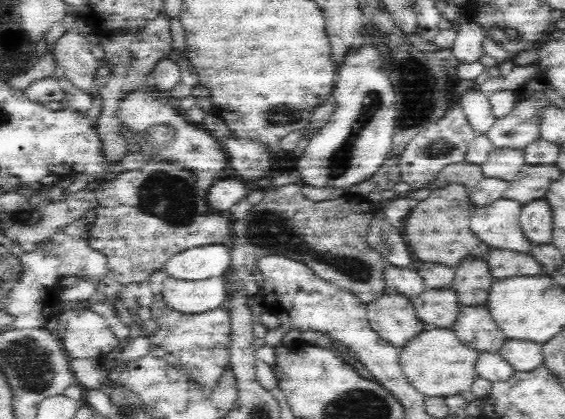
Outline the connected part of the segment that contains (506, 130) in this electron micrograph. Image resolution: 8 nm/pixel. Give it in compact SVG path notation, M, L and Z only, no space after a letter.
M545 93L537 94L534 100L523 100L503 118L497 118L485 135L497 149L524 150L530 143L539 139L537 116L533 107L541 105Z

